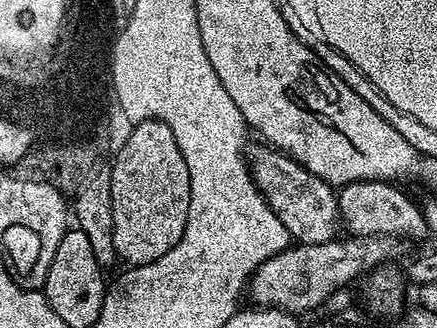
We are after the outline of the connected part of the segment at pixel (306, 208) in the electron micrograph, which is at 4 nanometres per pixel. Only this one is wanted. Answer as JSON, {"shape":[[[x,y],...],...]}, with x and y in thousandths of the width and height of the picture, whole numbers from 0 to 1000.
{"shape":[[[597,442],[581,460],[581,485],[570,488],[572,534],[590,567],[593,588],[613,613],[622,649],[641,662],[650,698],[659,698],[666,732],[675,744],[703,741],[732,747],[757,738],[764,716],[778,704],[778,659],[773,652],[773,598],[767,573],[741,555],[732,540],[705,527],[684,497],[648,473],[643,460]]]}

